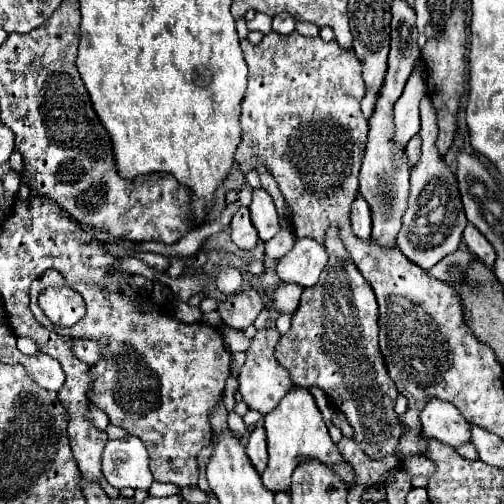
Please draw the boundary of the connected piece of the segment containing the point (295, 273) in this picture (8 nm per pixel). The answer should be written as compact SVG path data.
M298 238L294 248L278 262L276 272L282 282L292 282L302 288L314 286L328 262L326 248L308 238Z

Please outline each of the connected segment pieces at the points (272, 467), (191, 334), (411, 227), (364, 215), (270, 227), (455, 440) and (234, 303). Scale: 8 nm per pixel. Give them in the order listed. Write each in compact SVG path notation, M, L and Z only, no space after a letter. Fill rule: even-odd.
M292 388L280 404L264 416L264 430L266 430L266 440L268 440L268 466L262 474L262 484L272 490L272 492L288 492L288 484L292 478L292 472L296 464L304 458L316 458L322 460L324 464L336 468L344 482L350 480L350 470L352 466L342 458L338 452L336 444L332 442L328 428L322 420L322 414L314 402L314 396L310 394L308 388Z
M56 270L44 272L44 276L36 278L30 288L30 308L36 320L54 332L64 336L76 338L96 338L102 342L102 360L92 366L92 384L90 384L90 402L108 414L110 424L124 428L128 434L138 436L150 454L150 468L156 482L168 482L178 488L196 486L198 484L198 462L196 454L188 450L202 450L208 444L206 434L212 432L208 414L210 410L222 400L224 382L230 376L230 362L232 354L226 350L222 334L216 328L196 322L196 324L182 324L174 320L172 314L162 314L164 310L142 312L134 308L126 294L110 294L98 286L72 286L86 302L86 316L70 328L60 328L52 324L46 314L38 306L38 296L42 288L64 284L64 278Z
M428 96L420 104L420 114L422 114L422 128L420 128L422 154L418 164L412 168L410 200L408 200L410 204L408 204L408 212L404 214L404 224L398 236L398 248L408 260L412 260L414 264L420 264L420 268L424 270L430 270L444 256L458 250L462 242L462 232L468 220L462 208L456 176L446 164L444 156L438 154L436 150L438 124L436 124L436 114Z
M356 196L356 200L352 202L352 212L350 212L350 224L352 224L352 232L356 238L360 240L368 240L370 238L370 230L372 230L372 214L370 208L364 200L364 196Z
M256 190L252 194L250 214L252 214L252 224L258 230L262 242L268 242L270 238L276 236L276 232L280 230L280 222L278 222L274 200L266 190Z
M430 400L420 414L424 436L434 438L450 448L458 448L470 442L470 422L460 410L444 400Z
M250 288L250 290L228 296L224 302L220 302L218 310L220 310L222 322L226 326L232 326L236 330L244 330L256 320L262 306L264 304L262 304L260 294L254 288Z

